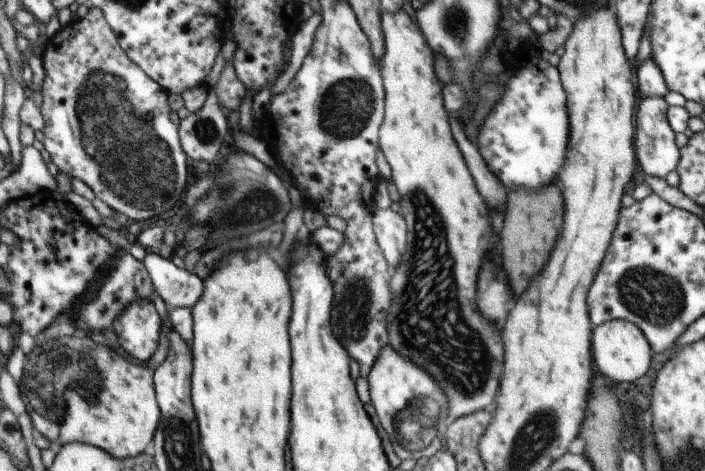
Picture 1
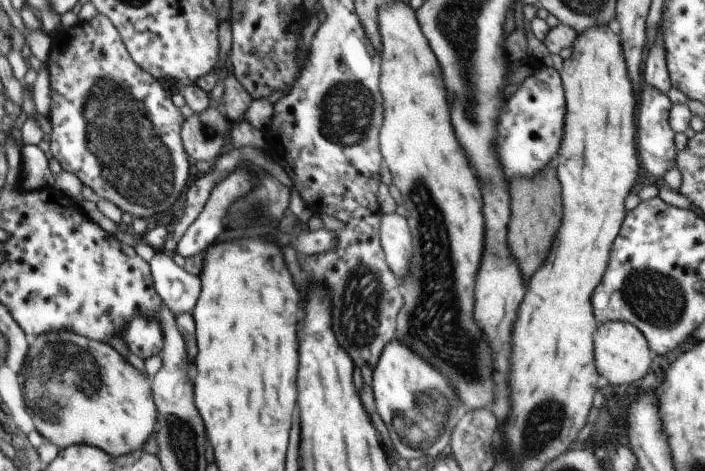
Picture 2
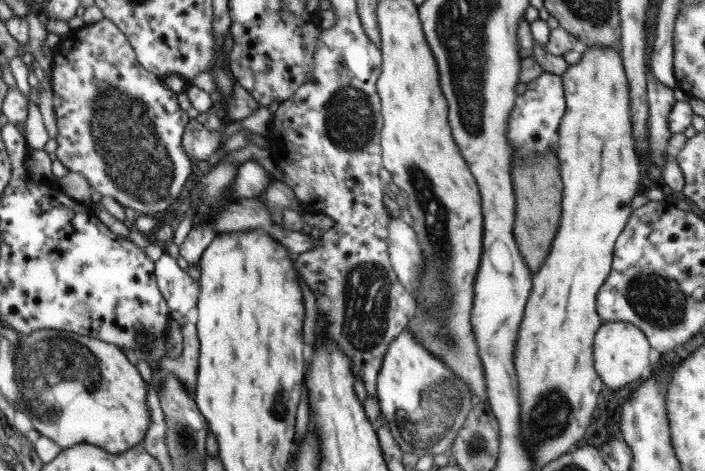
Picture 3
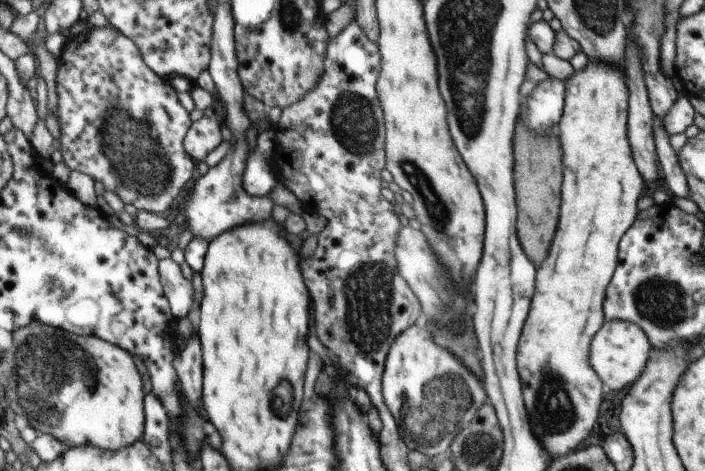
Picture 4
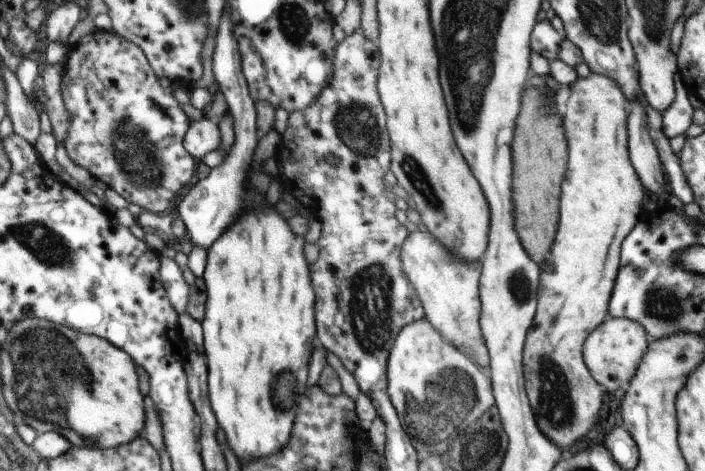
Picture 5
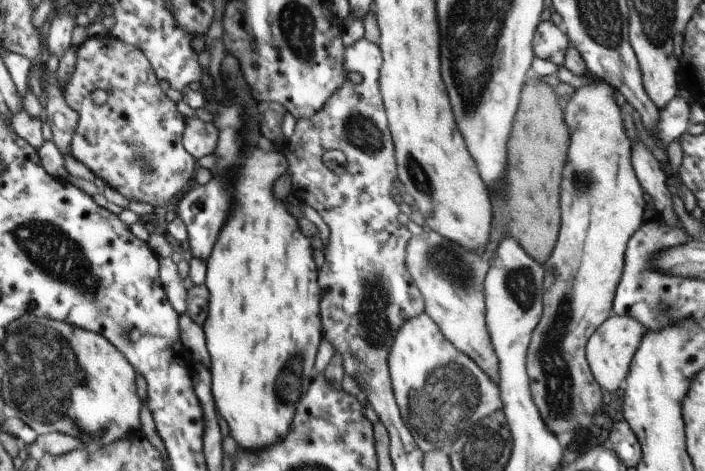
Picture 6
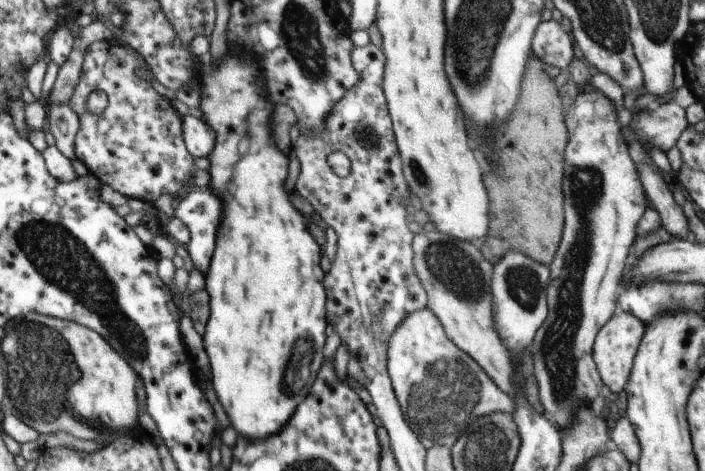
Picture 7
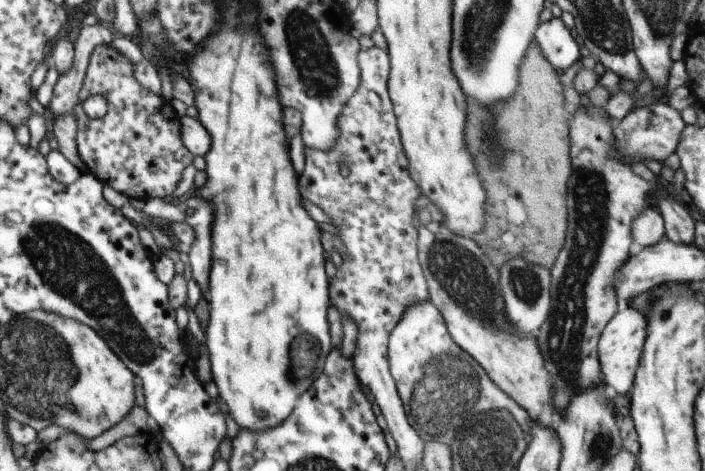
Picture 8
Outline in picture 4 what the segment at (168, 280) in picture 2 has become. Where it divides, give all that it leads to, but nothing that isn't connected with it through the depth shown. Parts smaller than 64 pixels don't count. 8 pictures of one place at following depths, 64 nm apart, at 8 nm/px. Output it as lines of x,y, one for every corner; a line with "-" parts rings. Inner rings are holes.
172,258
162,259
160,276
167,299
170,301
171,312
178,320
188,316
194,304
194,288
192,283
184,277
180,264

